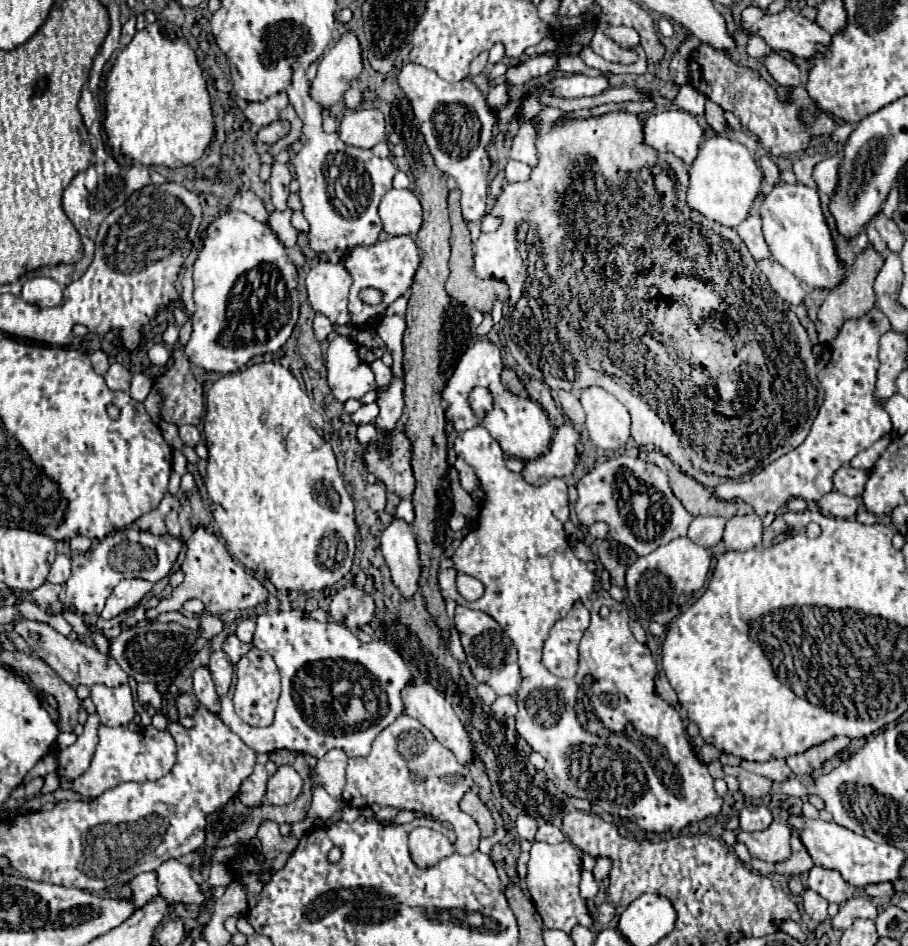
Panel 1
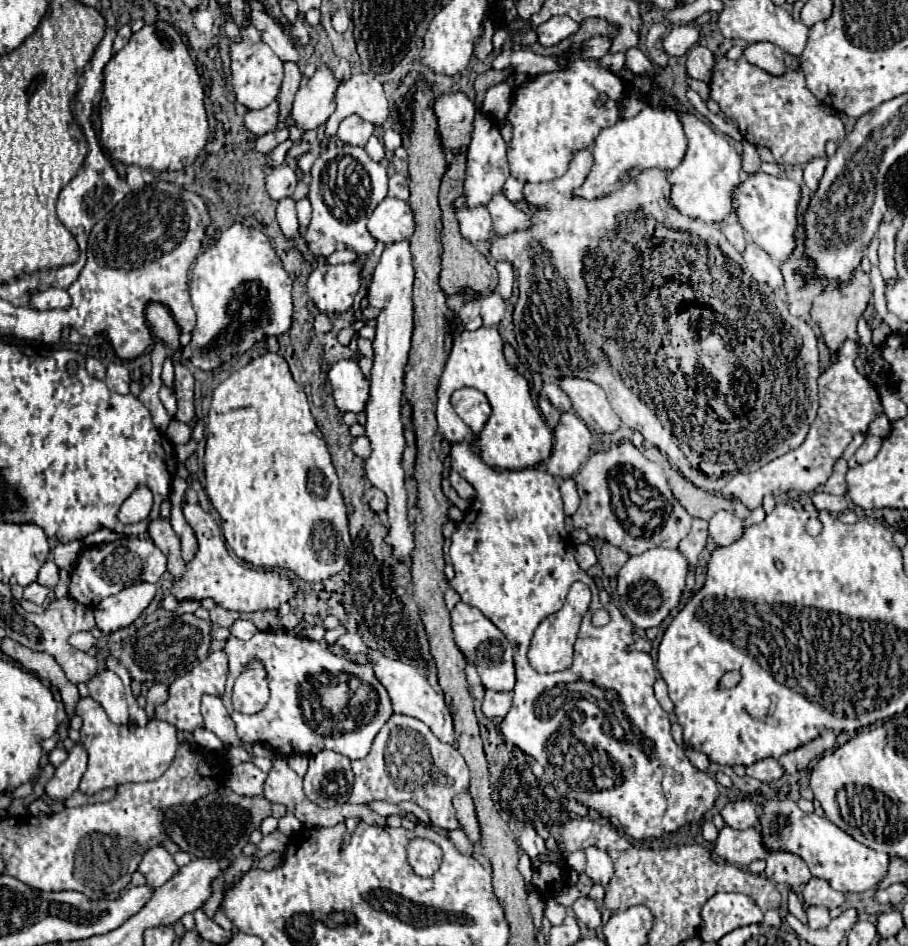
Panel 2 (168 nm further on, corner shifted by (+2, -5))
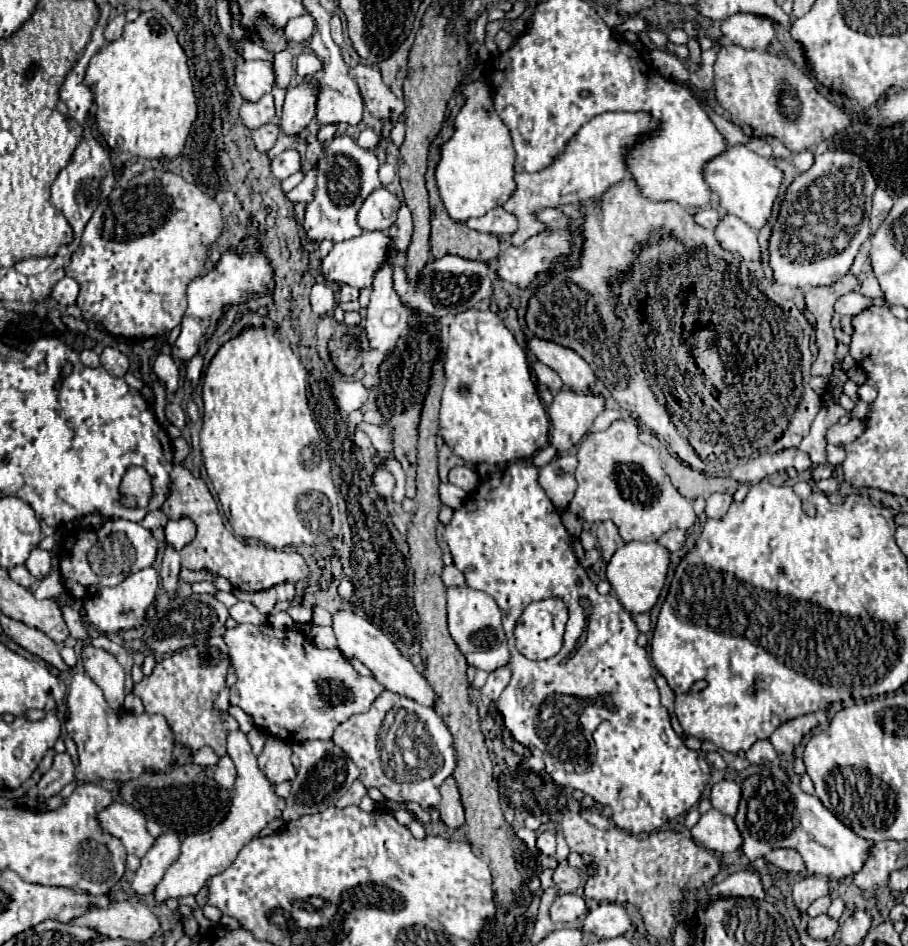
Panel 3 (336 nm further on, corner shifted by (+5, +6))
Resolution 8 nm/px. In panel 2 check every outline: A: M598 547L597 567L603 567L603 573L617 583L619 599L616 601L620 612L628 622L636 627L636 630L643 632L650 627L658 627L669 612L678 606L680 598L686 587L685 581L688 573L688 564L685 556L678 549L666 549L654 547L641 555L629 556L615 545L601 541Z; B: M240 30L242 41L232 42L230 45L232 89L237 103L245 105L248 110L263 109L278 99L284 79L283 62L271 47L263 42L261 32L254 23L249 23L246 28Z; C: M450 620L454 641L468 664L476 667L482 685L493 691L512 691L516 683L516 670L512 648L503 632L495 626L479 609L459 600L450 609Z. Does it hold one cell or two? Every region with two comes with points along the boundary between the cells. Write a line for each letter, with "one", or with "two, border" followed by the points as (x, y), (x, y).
A: two, border (629, 556), (620, 568), (613, 579)
B: one
C: one

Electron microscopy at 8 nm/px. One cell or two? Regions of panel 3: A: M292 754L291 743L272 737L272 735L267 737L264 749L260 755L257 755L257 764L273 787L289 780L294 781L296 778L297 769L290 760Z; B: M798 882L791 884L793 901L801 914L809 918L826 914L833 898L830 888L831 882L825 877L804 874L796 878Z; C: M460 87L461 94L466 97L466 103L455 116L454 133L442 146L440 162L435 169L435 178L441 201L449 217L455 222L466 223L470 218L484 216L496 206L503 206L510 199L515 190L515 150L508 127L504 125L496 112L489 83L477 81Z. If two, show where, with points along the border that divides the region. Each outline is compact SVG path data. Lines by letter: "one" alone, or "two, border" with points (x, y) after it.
A: one
B: two, border (830, 894), (818, 897), (807, 908), (806, 913)
C: one

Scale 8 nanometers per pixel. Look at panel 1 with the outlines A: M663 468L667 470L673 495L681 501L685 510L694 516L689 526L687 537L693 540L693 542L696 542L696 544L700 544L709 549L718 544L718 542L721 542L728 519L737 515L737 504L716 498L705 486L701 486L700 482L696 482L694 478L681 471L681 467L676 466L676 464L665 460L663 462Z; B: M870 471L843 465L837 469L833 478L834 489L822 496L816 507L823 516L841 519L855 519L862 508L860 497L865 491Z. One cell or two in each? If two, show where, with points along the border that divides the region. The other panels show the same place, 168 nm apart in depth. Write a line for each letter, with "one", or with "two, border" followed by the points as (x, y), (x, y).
A: two, border (694, 517), (697, 515), (712, 515), (722, 516), (727, 519)
B: two, border (833, 489), (846, 495), (859, 500)

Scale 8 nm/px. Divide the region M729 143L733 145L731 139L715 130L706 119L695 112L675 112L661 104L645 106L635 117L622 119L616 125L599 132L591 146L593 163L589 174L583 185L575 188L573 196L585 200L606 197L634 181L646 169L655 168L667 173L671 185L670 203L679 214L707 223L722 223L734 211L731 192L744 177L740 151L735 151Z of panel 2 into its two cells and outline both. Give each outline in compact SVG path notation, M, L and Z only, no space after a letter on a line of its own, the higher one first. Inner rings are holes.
M658 104L645 106L635 117L620 120L599 132L591 146L593 163L583 185L575 188L573 196L585 200L606 197L623 185L634 181L646 169L669 172L679 166L687 150L687 138L678 112Z
M678 112L678 117L687 138L687 150L679 166L667 172L671 185L671 206L683 216L701 219L707 223L722 223L734 211L731 192L744 177L740 151L735 151L729 145L733 145L731 139L715 130L697 113Z

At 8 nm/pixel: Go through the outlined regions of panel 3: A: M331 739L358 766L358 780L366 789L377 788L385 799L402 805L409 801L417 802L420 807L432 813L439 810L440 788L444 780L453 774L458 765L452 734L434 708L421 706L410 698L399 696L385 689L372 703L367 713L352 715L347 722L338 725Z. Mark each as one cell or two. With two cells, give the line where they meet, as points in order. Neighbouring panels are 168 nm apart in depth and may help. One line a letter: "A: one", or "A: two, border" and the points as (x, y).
A: one

